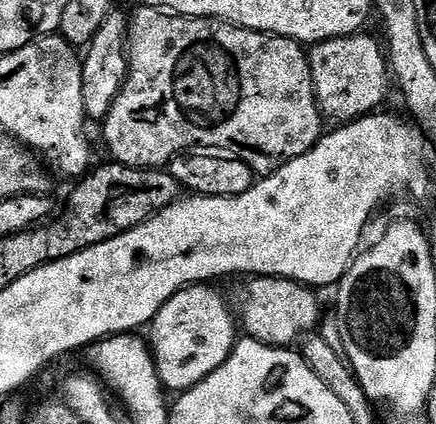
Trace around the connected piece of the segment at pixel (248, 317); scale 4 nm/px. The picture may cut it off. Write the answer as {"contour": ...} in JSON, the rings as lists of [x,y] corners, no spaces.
{"contour":[[[259,275],[245,280],[246,288],[242,291],[242,315],[240,311],[240,327],[246,330],[249,338],[255,339],[257,343],[269,343],[271,345],[294,345],[303,337],[311,334],[319,326],[323,318],[322,307],[311,288],[305,287],[303,283],[297,283],[291,279],[278,279],[275,275]]]}

